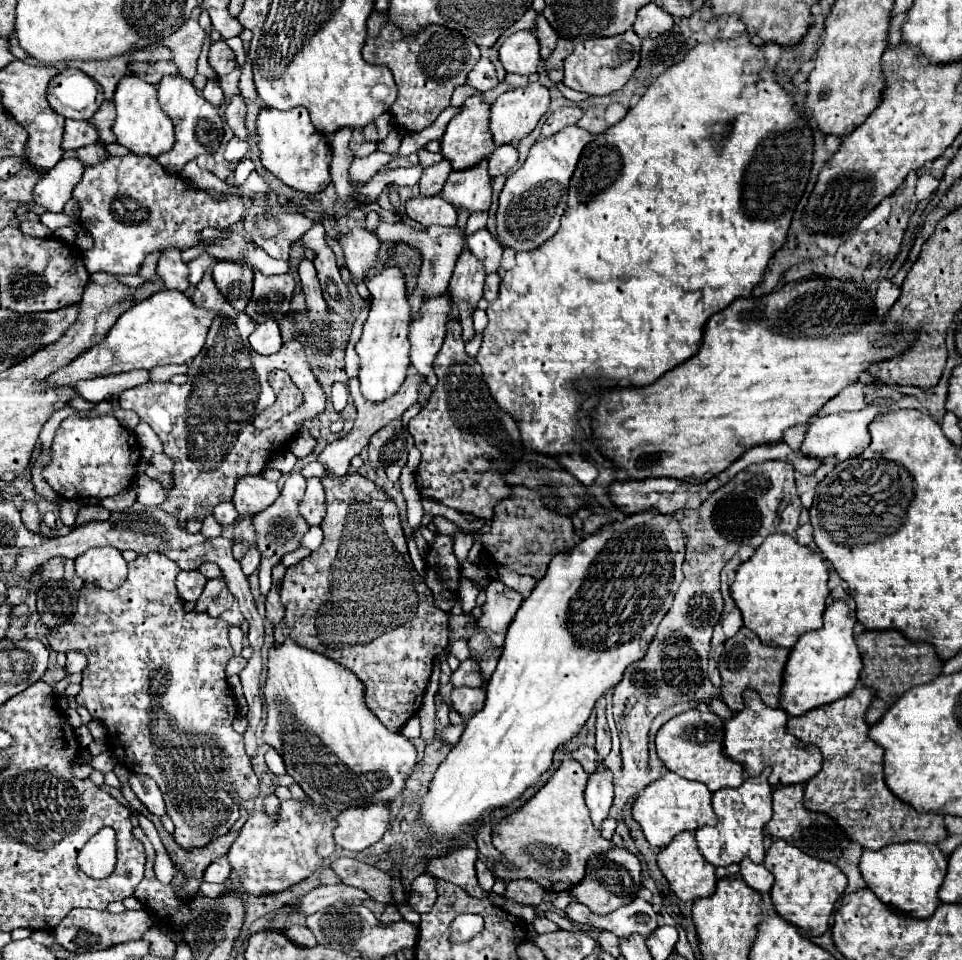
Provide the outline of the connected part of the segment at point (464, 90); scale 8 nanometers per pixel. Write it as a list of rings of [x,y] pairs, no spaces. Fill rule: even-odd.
[[[461,86],[461,88],[455,88],[453,92],[453,98],[451,98],[451,106],[461,106],[465,102],[467,96],[471,96],[475,92],[475,88],[469,88],[469,86]]]

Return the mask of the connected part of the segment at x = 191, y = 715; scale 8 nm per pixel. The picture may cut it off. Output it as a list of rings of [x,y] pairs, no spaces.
[[[153,552],[153,554],[145,554],[145,556],[137,556],[133,562],[129,562],[129,576],[125,580],[125,584],[117,590],[103,590],[103,588],[95,588],[93,584],[83,584],[81,594],[79,594],[79,608],[73,614],[73,618],[65,624],[61,624],[59,628],[53,628],[47,632],[47,640],[49,646],[55,652],[71,652],[71,650],[79,650],[81,654],[87,656],[87,668],[83,670],[83,682],[81,682],[81,692],[75,696],[79,706],[85,706],[89,710],[89,714],[93,716],[93,720],[99,720],[105,724],[107,728],[107,744],[109,748],[115,752],[115,756],[131,770],[137,774],[147,774],[151,776],[157,786],[163,792],[163,800],[165,800],[165,808],[169,818],[175,824],[175,832],[173,838],[179,846],[183,846],[185,850],[193,850],[193,848],[203,848],[205,844],[209,844],[211,840],[227,834],[231,830],[231,826],[239,820],[239,806],[245,800],[253,800],[259,796],[259,778],[251,768],[249,756],[245,754],[245,746],[243,746],[243,736],[237,734],[231,728],[231,722],[237,716],[237,702],[235,696],[227,684],[227,676],[225,676],[225,666],[227,662],[233,658],[233,648],[229,644],[227,638],[227,630],[229,624],[221,618],[213,618],[209,614],[201,614],[201,612],[187,612],[185,610],[185,600],[177,594],[175,588],[175,578],[181,570],[177,568],[177,564],[173,560],[169,560],[165,554]]]

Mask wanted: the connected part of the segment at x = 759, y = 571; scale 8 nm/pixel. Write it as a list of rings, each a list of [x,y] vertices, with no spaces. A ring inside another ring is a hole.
[[[775,532],[743,562],[731,584],[731,596],[741,610],[743,624],[759,636],[765,646],[793,648],[797,638],[823,626],[827,588],[827,566],[819,552],[797,544],[795,538]]]

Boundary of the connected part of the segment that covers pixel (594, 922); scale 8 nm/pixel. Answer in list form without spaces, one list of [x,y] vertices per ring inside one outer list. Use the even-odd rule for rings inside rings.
[[[635,898],[633,902],[621,906],[615,912],[609,912],[605,916],[589,912],[589,908],[585,908],[585,904],[571,902],[565,908],[565,916],[577,924],[585,924],[595,930],[609,930],[609,932],[617,934],[619,938],[629,936],[629,934],[649,936],[657,928],[655,910],[651,908],[649,902],[645,902],[641,898]]]

